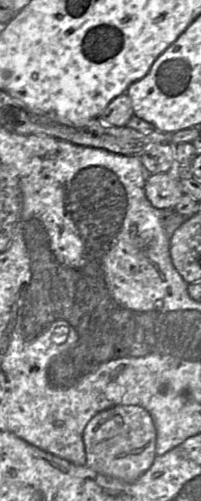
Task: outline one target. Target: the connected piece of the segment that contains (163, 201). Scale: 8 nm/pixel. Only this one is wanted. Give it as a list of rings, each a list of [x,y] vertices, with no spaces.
[[[173,172],[151,174],[145,184],[145,194],[157,209],[173,209],[183,197],[178,178]]]

